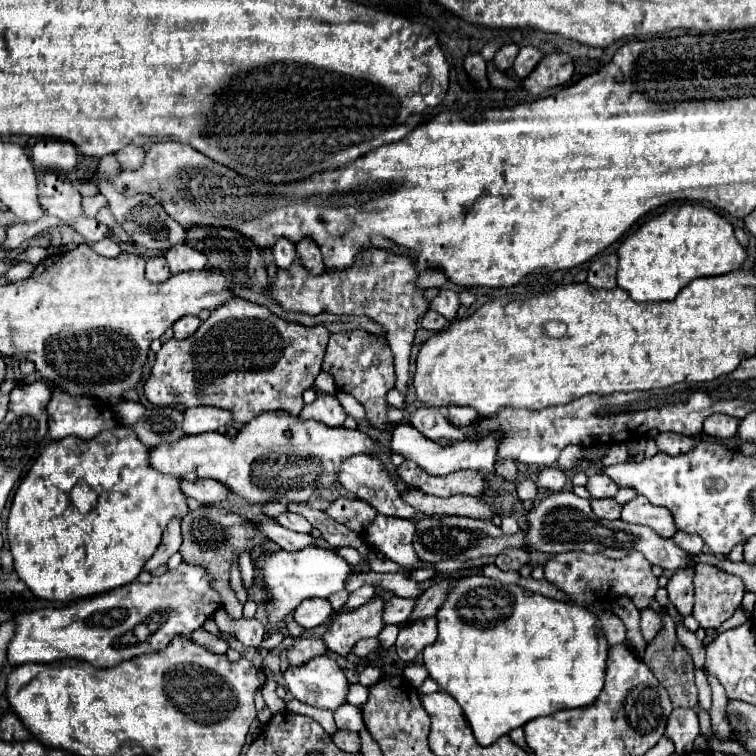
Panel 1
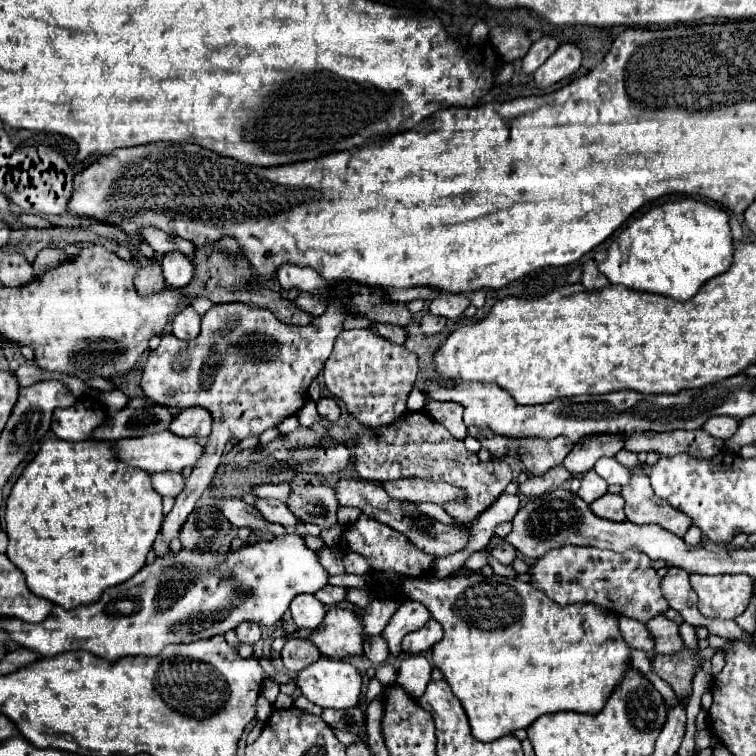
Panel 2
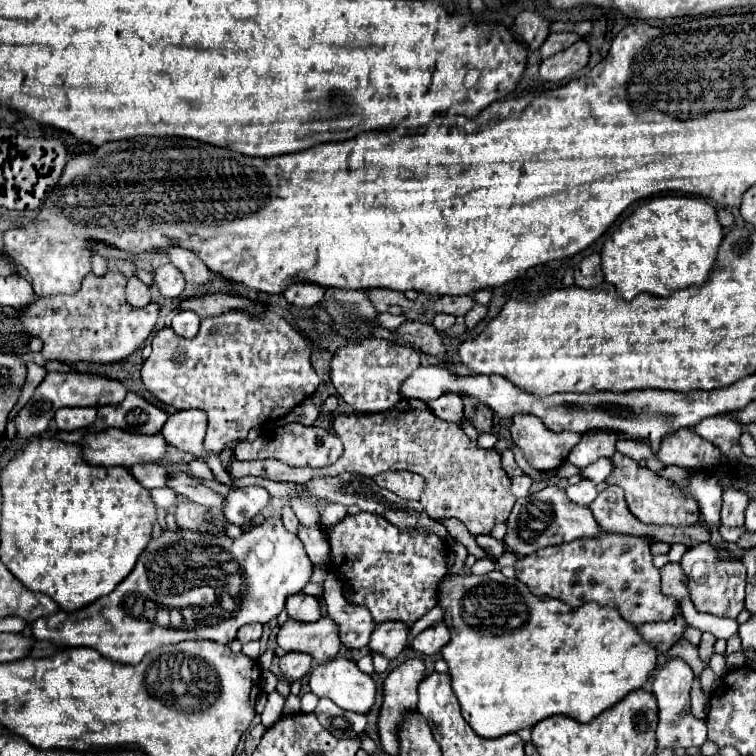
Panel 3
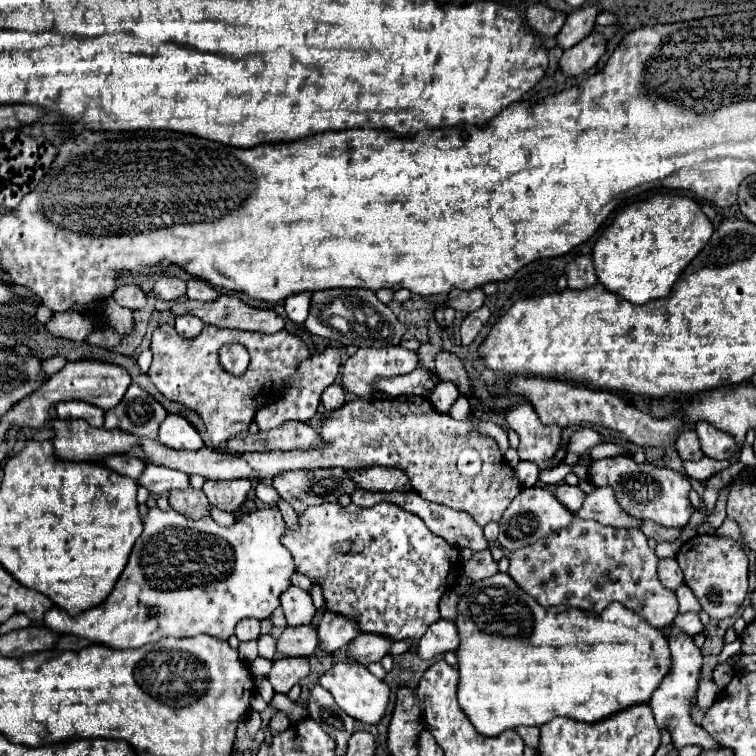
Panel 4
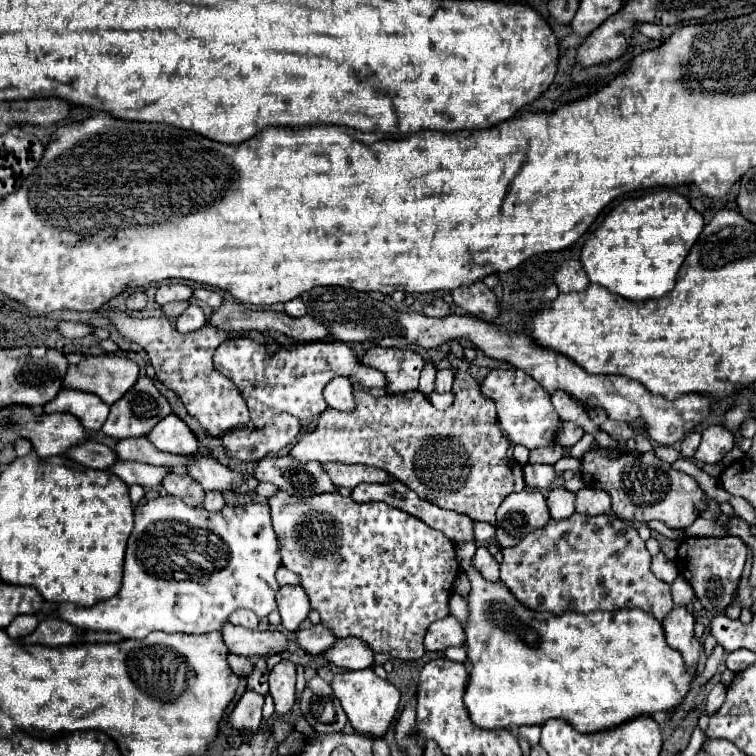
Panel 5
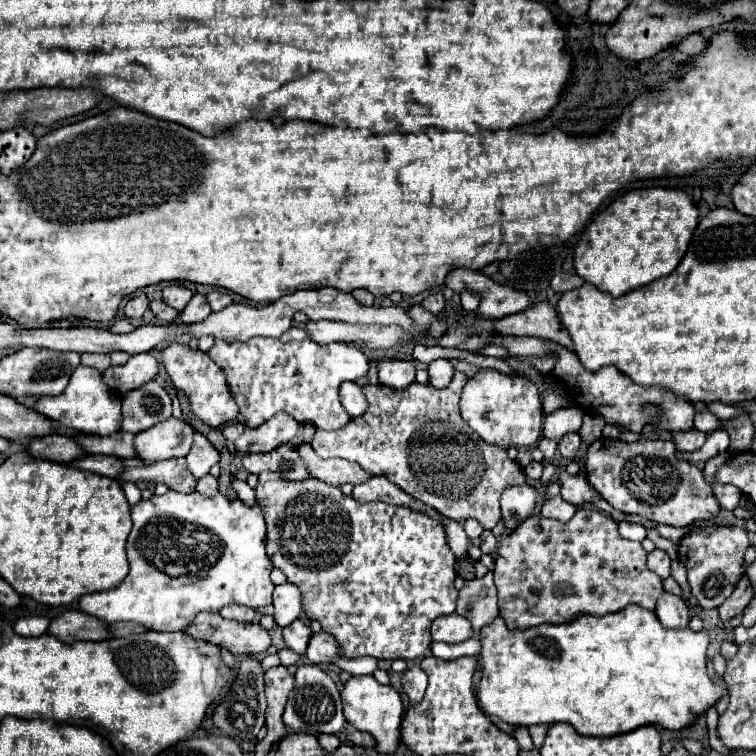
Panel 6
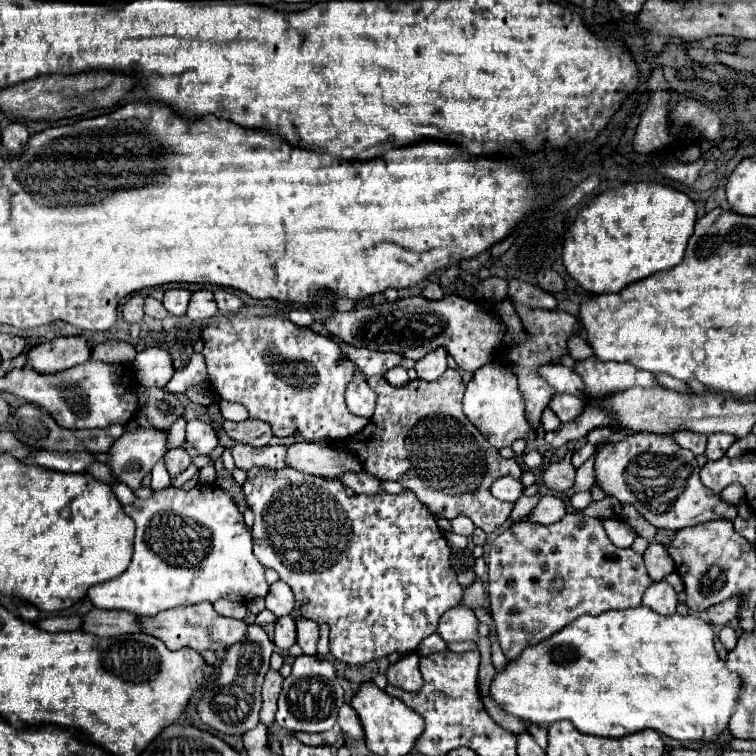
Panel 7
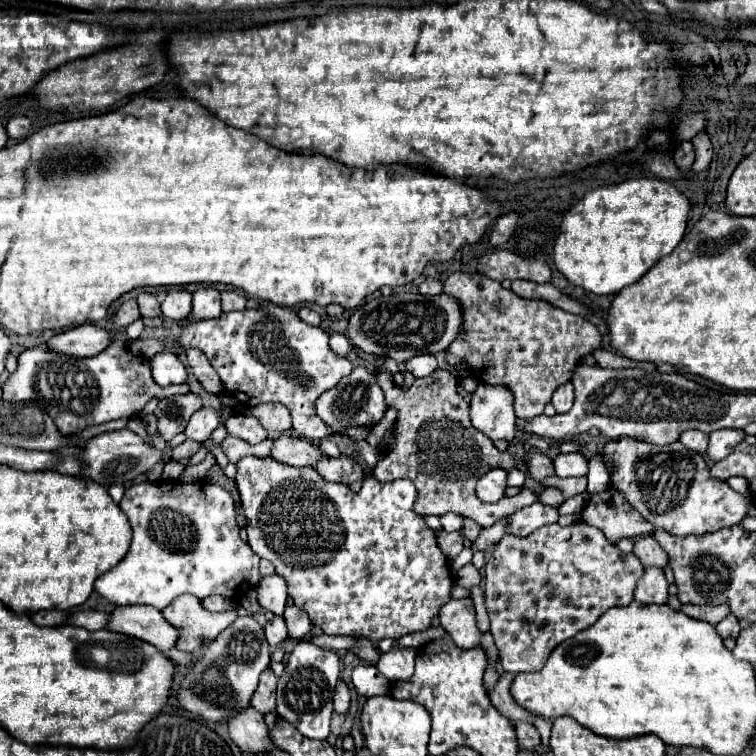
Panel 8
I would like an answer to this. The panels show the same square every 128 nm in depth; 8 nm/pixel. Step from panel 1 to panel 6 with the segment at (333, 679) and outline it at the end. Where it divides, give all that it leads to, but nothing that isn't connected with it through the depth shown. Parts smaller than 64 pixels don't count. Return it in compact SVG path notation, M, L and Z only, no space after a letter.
M352 676L342 692L342 704L344 704L344 718L348 724L352 724L356 730L368 732L376 738L376 750L382 754L392 754L398 748L400 742L400 722L402 722L402 696L392 686L382 686L374 676Z

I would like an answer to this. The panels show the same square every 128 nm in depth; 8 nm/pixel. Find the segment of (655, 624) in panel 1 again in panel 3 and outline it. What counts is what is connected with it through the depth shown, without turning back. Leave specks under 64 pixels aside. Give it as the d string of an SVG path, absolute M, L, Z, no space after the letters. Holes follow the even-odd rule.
M678 640L678 642L674 642L674 644L668 648L666 656L680 656L682 660L686 660L686 662L692 666L694 674L700 674L700 672L702 672L702 660L700 660L700 656L698 656L698 648L696 648L694 644L690 644L688 640ZM714 653L709 664L710 668L718 677L723 677L728 672L725 657L721 654Z

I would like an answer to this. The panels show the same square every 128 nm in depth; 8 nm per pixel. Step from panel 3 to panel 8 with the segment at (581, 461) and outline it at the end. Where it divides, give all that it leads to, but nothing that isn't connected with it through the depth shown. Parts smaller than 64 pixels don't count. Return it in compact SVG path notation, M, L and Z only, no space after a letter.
M564 384L560 388L556 388L554 396L552 396L552 406L556 408L558 414L564 414L572 408L572 402L574 402L574 390L572 390L572 384Z

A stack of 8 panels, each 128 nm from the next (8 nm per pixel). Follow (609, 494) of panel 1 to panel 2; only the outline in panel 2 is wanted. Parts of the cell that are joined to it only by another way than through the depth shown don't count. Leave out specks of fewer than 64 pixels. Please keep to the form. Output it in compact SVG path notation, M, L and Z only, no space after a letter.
M592 470L588 474L582 476L582 486L578 490L578 496L586 502L586 504L592 504L594 500L598 500L600 496L604 496L608 492L608 484Z

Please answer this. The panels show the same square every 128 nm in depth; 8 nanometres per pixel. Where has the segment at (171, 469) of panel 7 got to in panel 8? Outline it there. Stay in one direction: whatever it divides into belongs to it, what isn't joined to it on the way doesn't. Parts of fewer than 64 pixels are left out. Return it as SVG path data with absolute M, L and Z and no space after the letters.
M184 440L184 442L178 444L176 448L172 448L172 460L180 462L180 460L184 460L184 458L190 458L190 456L194 454L194 450L196 450L194 440Z

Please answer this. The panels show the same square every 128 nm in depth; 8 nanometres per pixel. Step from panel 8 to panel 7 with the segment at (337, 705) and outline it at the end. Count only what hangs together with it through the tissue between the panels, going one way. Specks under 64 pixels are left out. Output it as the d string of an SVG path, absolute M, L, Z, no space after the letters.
M344 704L344 708L338 712L338 724L340 724L340 728L342 728L344 734L348 734L352 738L360 738L360 740L364 738L364 730L362 730L358 714L354 712L352 706Z

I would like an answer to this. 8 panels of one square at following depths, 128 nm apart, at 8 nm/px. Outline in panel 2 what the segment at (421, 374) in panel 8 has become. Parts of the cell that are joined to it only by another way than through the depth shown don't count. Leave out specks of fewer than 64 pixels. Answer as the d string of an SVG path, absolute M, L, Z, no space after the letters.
M430 400L430 402L426 402L426 410L432 414L432 418L436 422L446 426L452 436L456 436L460 440L466 438L466 426L462 422L462 414L464 414L464 406L462 404Z

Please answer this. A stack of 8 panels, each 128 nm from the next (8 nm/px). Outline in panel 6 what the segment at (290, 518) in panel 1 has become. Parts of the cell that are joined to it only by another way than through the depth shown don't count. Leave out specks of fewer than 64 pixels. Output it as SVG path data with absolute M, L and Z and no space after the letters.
M194 432L194 444L192 450L186 456L188 462L188 470L192 472L194 478L204 478L206 474L210 474L210 468L214 464L218 464L220 456L218 450L206 440L206 436Z

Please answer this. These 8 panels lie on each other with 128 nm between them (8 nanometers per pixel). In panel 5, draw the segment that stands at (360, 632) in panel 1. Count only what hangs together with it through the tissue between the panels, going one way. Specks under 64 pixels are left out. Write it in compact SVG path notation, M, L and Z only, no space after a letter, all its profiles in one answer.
M230 622L222 628L224 642L232 654L240 656L266 656L266 654L282 654L288 650L288 636L280 630L248 630L240 626L232 626Z

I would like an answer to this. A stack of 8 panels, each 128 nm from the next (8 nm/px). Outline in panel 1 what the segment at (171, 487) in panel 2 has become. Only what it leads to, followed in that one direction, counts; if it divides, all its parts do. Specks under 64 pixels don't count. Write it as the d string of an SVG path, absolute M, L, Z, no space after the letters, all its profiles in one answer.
M198 478L196 482L184 480L182 482L182 490L184 490L186 496L196 498L202 504L220 504L230 494L230 490L224 484L220 484L216 480L210 480L210 478L208 480L206 478Z

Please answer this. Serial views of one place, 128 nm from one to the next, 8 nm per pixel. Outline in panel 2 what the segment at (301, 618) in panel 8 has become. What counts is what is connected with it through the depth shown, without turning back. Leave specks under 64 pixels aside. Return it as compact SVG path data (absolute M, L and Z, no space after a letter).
M404 600L400 610L392 616L392 620L388 622L388 626L382 632L382 636L388 640L390 654L400 654L400 640L408 632L414 632L414 630L422 628L422 624L428 618L430 618L430 612L424 608L424 604L412 602L412 600Z

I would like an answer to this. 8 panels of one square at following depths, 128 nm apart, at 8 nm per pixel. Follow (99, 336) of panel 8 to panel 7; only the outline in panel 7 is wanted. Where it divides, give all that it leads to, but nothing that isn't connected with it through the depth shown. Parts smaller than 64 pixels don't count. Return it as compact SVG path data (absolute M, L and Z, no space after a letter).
M56 338L32 346L26 354L26 366L42 374L56 374L84 364L88 358L90 342L86 338Z

